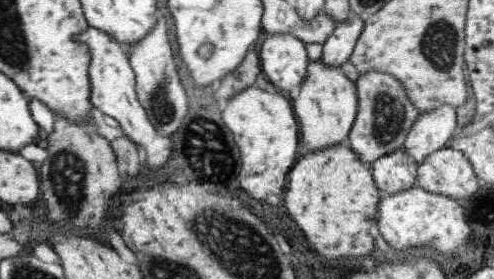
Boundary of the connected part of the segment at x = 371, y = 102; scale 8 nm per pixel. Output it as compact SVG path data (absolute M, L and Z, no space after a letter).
M370 69L358 76L355 94L356 116L346 140L350 149L358 154L358 160L369 166L380 155L402 148L406 133L412 127L418 113L406 97L406 90L399 80L382 71Z

